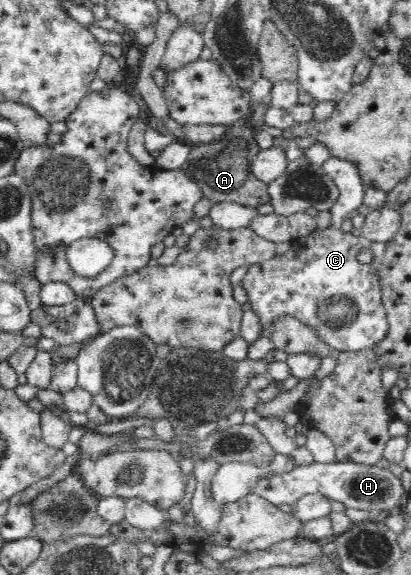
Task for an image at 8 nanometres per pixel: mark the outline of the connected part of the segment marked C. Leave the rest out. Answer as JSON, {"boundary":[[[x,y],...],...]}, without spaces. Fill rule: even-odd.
{"boundary":[[[330,157],[321,165],[323,171],[339,190],[339,197],[332,205],[331,222],[324,229],[315,229],[308,236],[294,240],[296,248],[287,251],[282,256],[250,265],[242,279],[242,286],[246,291],[250,310],[257,315],[261,324],[262,337],[272,337],[273,324],[285,316],[293,316],[301,323],[308,325],[317,332],[329,348],[340,352],[359,352],[363,349],[373,348],[380,343],[389,332],[389,320],[386,305],[382,300],[382,285],[380,282],[380,269],[386,244],[373,245],[362,235],[355,236],[352,232],[343,232],[341,224],[345,217],[363,205],[365,187],[361,174],[354,163],[336,157]],[[361,249],[370,249],[373,258],[370,263],[359,262],[357,256]]]}

